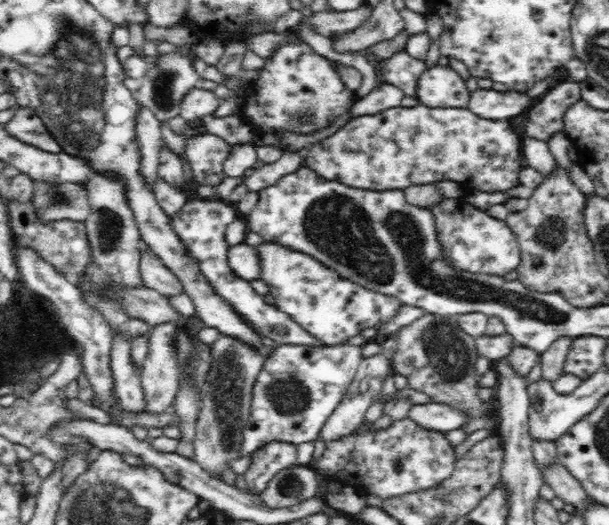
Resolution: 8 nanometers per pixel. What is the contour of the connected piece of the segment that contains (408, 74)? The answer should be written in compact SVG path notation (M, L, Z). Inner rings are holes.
M405 50L381 60L383 82L397 86L406 96L416 97L418 80L425 69L425 62L412 58Z

